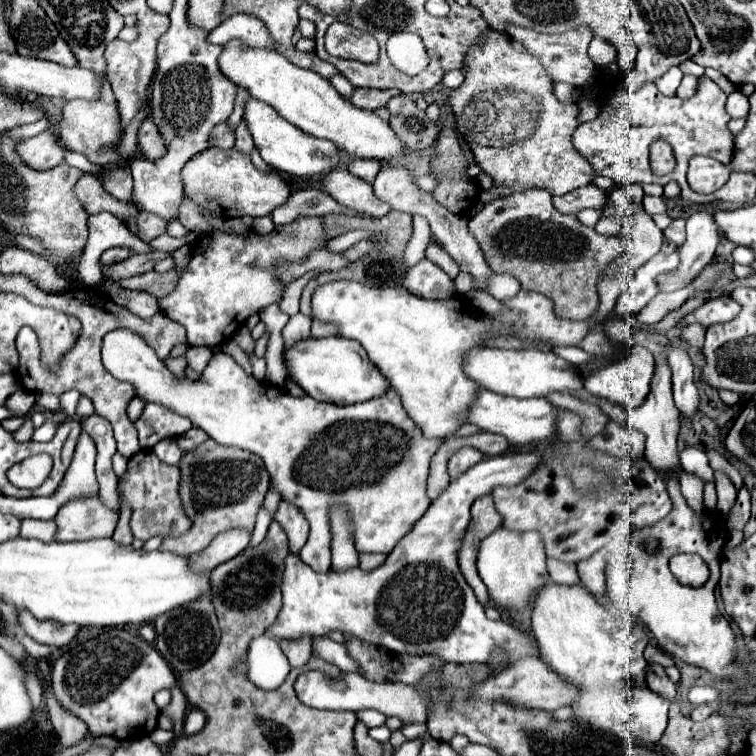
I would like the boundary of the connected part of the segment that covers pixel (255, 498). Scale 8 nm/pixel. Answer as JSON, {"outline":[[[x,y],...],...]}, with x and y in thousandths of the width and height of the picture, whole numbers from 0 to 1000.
{"outline":[[[284,582],[263,587],[258,595],[250,595],[239,614],[239,661],[247,683],[255,688],[255,696],[242,709],[221,709],[210,728],[224,728],[231,733],[253,735],[269,730],[279,714],[308,698],[335,704],[340,677],[348,667],[348,659],[356,648],[356,627],[348,619],[343,603],[324,598],[319,593],[292,590]]]}

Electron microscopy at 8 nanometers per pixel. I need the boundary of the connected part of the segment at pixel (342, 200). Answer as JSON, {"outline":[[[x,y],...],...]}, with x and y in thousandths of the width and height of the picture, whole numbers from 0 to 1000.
{"outline":[[[440,225],[438,230],[433,230],[427,235],[427,251],[438,257],[448,270],[475,280],[485,280],[496,288],[509,286],[517,278],[512,267],[496,262],[491,241],[483,241],[459,225]]]}

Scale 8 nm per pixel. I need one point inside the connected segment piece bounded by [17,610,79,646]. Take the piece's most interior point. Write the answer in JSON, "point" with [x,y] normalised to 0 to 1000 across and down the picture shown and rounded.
{"point":[67,837]}

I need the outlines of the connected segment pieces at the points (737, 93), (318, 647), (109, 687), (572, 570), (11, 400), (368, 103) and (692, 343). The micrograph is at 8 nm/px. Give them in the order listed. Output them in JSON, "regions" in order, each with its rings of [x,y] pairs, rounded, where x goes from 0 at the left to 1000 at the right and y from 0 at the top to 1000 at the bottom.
{"regions":[[[[972,116],[964,124],[964,130],[962,130],[962,148],[967,151],[967,156],[988,153],[988,148],[991,148],[991,130],[978,116]]],[[[427,841],[427,844],[414,844],[411,847],[411,857],[414,857],[417,868],[427,870],[435,878],[448,881],[454,889],[470,889],[472,886],[472,878],[459,865],[459,854],[456,852],[446,852],[438,844]]],[[[163,831],[139,833],[128,844],[94,857],[73,876],[67,892],[67,907],[81,934],[112,952],[120,971],[144,971],[155,979],[197,974],[197,968],[208,963],[210,947],[202,921],[231,902],[231,892],[213,865],[187,841],[179,841]]],[[[724,738],[724,751],[729,759],[729,767],[734,772],[766,772],[766,759],[763,759],[763,749],[761,746],[747,746],[739,741],[729,741]]],[[[28,515],[22,517],[19,524],[12,525],[5,536],[12,540],[21,552],[33,552],[42,541],[45,533],[46,522]]],[[[472,116],[470,124],[464,127],[464,135],[472,140],[472,143],[480,143],[480,146],[496,146],[496,143],[504,143],[509,140],[520,127],[525,127],[528,119],[517,116],[517,119],[491,119],[491,116]]],[[[925,427],[910,430],[902,435],[899,450],[909,454],[913,464],[918,463],[926,470],[931,458],[933,438]]]]}

